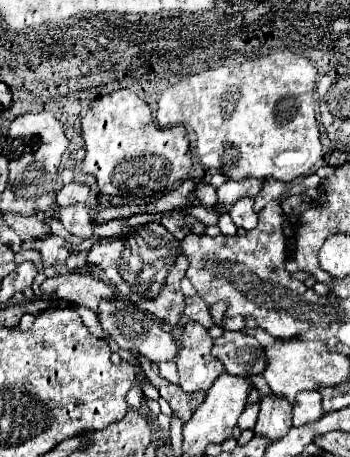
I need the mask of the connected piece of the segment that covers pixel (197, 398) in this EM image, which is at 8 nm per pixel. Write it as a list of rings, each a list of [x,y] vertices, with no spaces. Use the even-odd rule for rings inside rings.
[[[139,356],[141,360],[141,368],[145,370],[149,382],[159,390],[161,398],[165,398],[173,410],[173,416],[177,416],[181,422],[187,422],[191,418],[191,414],[195,412],[195,408],[199,404],[203,404],[203,398],[205,398],[205,392],[183,392],[179,386],[163,380],[159,374],[157,374],[157,364],[149,362],[147,358]]]

